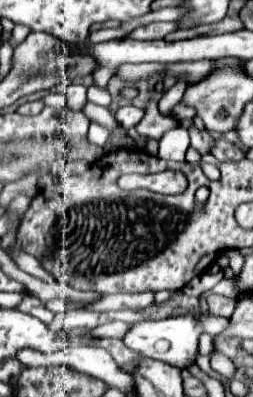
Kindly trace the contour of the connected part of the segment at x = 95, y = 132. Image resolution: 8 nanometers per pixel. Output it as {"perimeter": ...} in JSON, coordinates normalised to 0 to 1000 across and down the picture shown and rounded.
{"perimeter":[[[368,305],[356,312],[352,327],[348,327],[348,355],[360,358],[360,348],[372,355],[372,360],[383,355],[383,363],[395,365],[403,373],[423,360],[423,353],[431,348],[431,332],[419,322],[387,315],[383,310],[372,310]]]}

